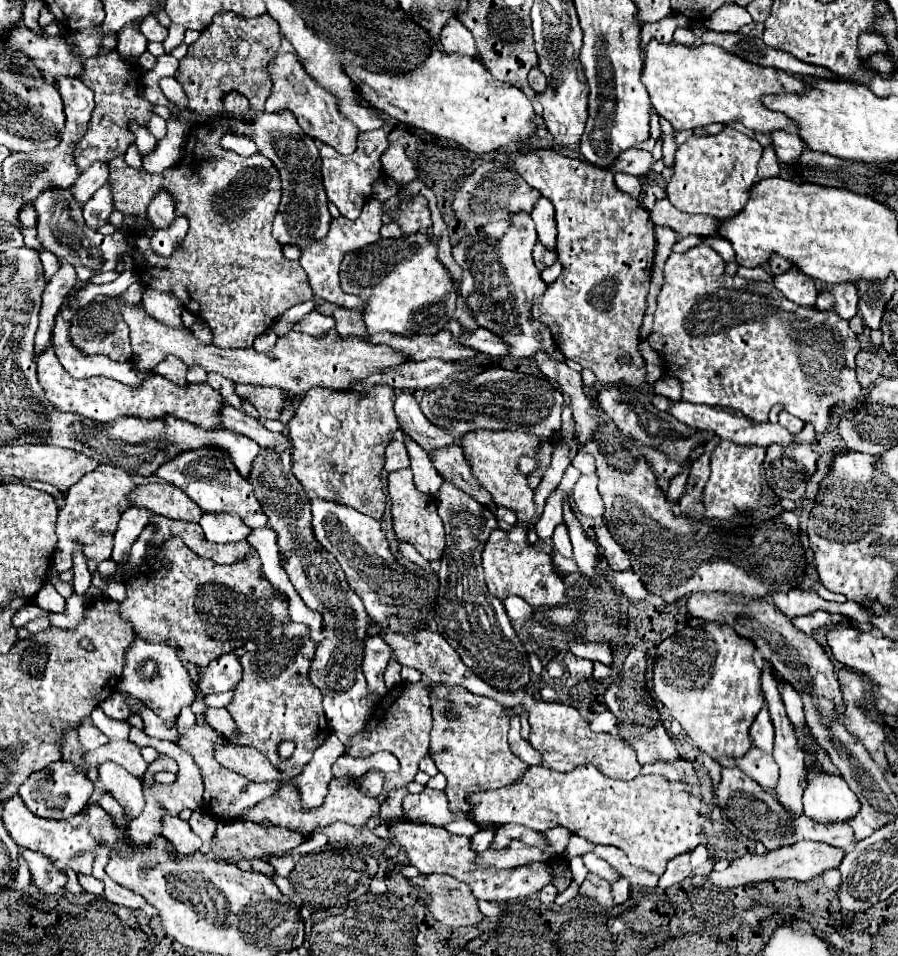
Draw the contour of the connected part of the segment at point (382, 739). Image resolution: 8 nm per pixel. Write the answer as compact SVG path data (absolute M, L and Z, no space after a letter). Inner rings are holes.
M422 676L422 680L416 684L400 684L394 690L390 690L378 702L370 722L346 746L344 754L352 756L352 758L366 758L378 750L388 750L398 758L400 770L398 770L398 774L384 774L384 790L380 796L376 796L378 804L382 804L386 800L390 790L406 788L418 772L418 762L428 754L430 730L432 730L432 714L430 714L430 700L428 700L430 686L432 686L432 682Z

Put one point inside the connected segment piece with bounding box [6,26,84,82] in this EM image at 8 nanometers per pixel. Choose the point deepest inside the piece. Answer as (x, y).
(53, 56)

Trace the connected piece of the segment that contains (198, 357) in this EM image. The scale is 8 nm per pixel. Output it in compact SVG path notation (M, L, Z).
M122 304L122 318L130 328L132 348L134 348L134 364L142 370L156 368L162 358L168 354L178 356L184 364L202 366L206 372L216 372L226 376L234 382L244 384L266 384L284 388L290 392L306 392L312 386L324 386L332 390L348 390L350 386L366 380L374 372L382 372L386 368L398 366L408 362L402 352L386 346L386 344L372 344L362 336L338 336L336 328L330 328L322 338L314 338L302 332L288 332L280 336L278 342L272 346L270 352L256 352L254 348L244 350L222 350L218 346L204 346L192 334L182 332L178 328L170 328L152 316L148 316L140 306L124 306Z

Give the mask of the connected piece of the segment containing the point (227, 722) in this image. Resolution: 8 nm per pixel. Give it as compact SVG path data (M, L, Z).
M208 708L204 714L206 714L206 722L208 722L214 730L222 732L224 736L234 736L234 734L236 734L236 732L234 732L234 720L232 720L232 716L226 712L226 708Z

